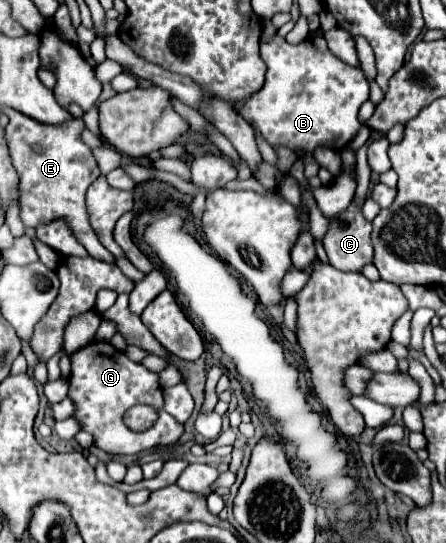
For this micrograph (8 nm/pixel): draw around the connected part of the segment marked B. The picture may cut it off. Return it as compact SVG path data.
M264 20L260 34L260 56L268 66L264 86L252 94L240 108L240 116L260 132L272 146L284 146L292 152L312 154L318 146L340 150L360 130L358 110L370 98L370 84L360 68L352 68L336 58L324 38L306 38L300 44L288 44Z

